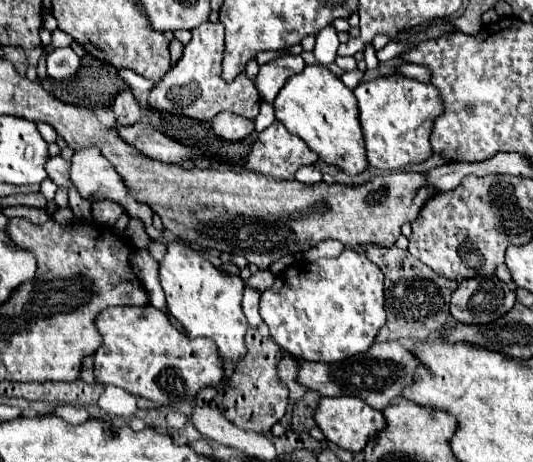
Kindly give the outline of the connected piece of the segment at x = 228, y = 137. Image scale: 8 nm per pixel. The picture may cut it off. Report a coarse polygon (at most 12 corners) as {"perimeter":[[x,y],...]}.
{"perimeter":[[219,113],[211,129],[225,141],[241,141],[255,123],[231,113]]}

